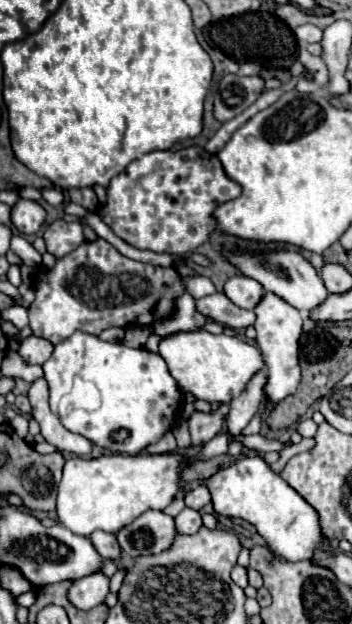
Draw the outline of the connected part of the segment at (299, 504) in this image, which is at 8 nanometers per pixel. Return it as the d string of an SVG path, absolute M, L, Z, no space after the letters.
M261 456L239 458L231 466L221 468L211 478L201 480L201 484L209 488L215 512L251 522L277 556L297 562L313 560L317 550L333 552L331 542L321 532L317 510L305 502L305 498L299 496L279 474L271 472Z

